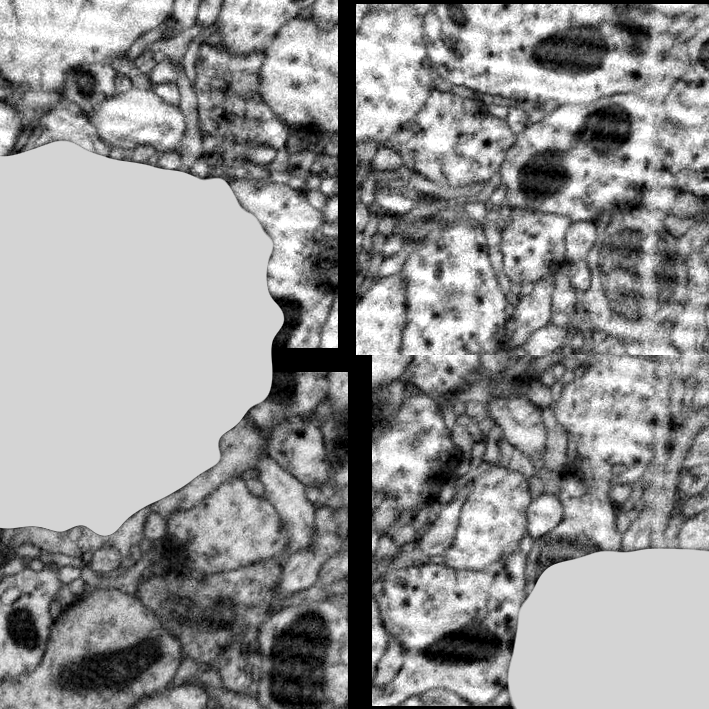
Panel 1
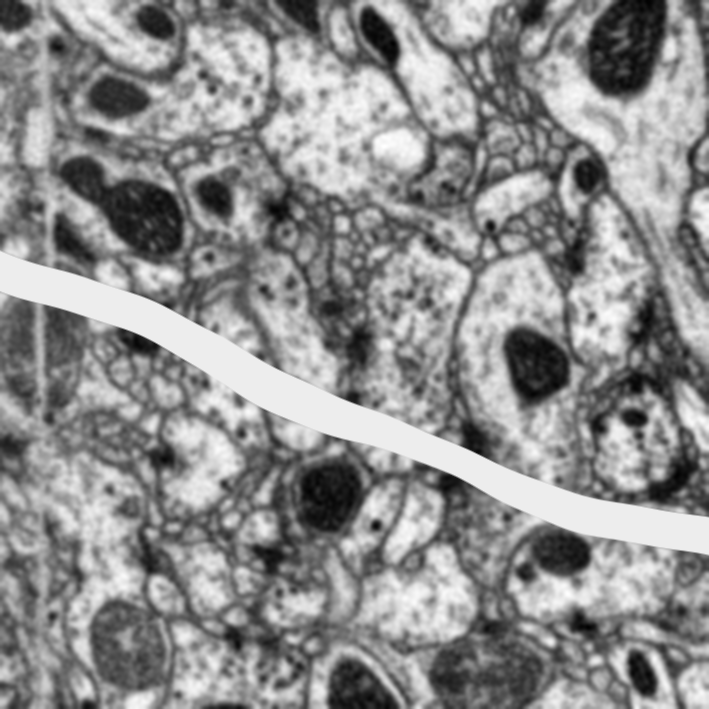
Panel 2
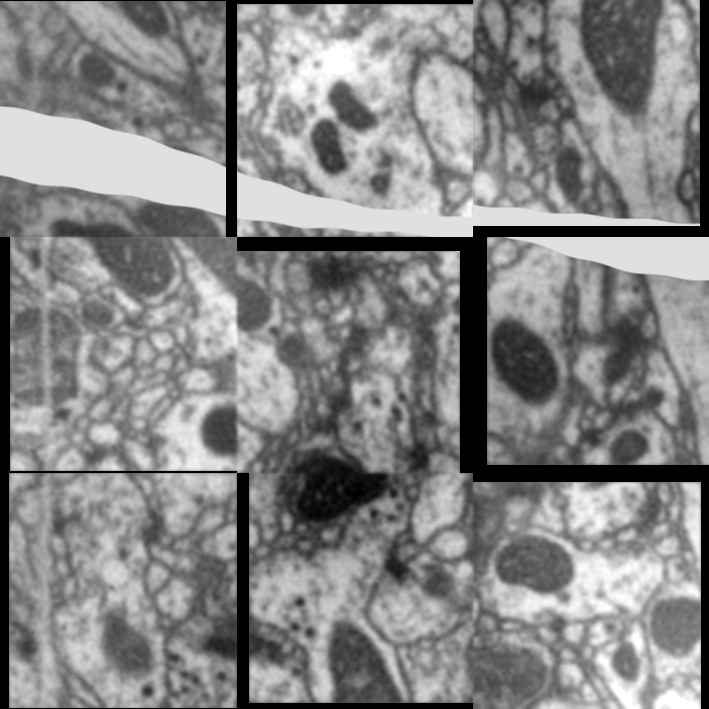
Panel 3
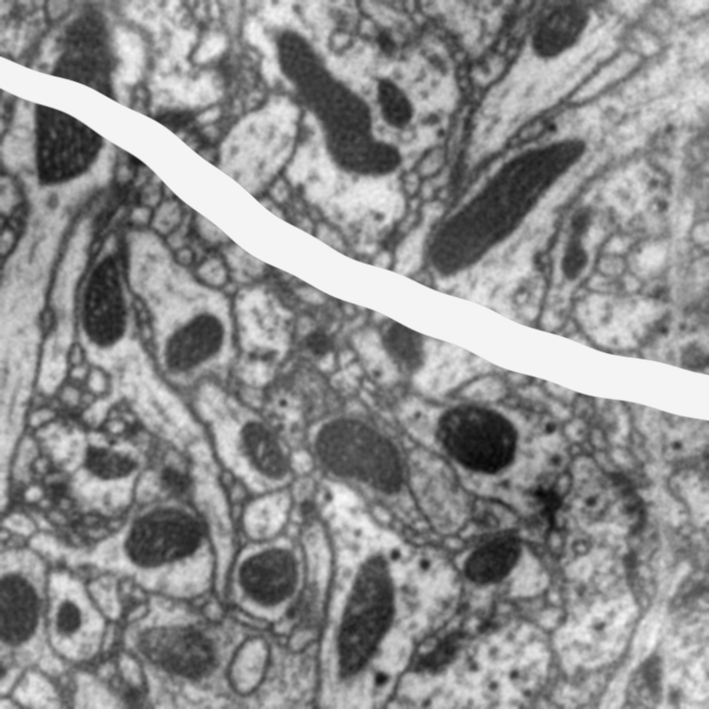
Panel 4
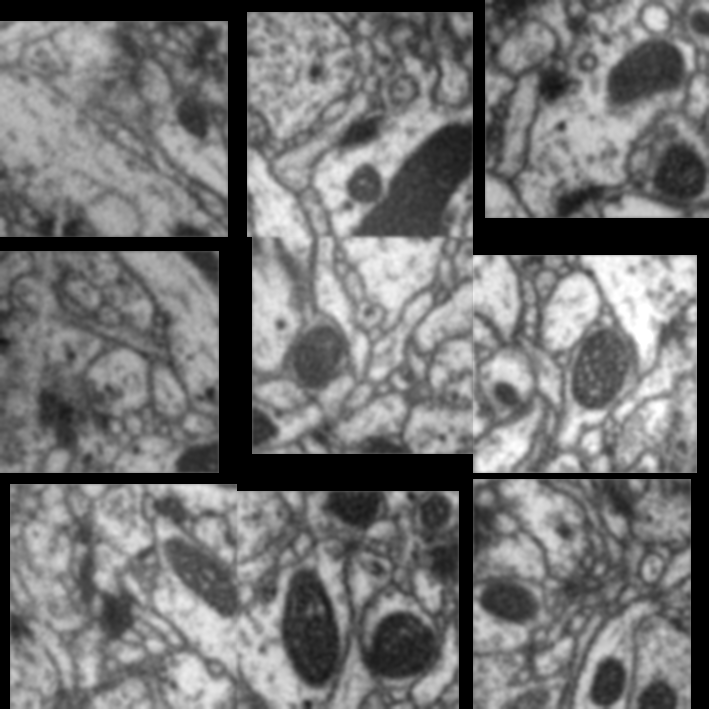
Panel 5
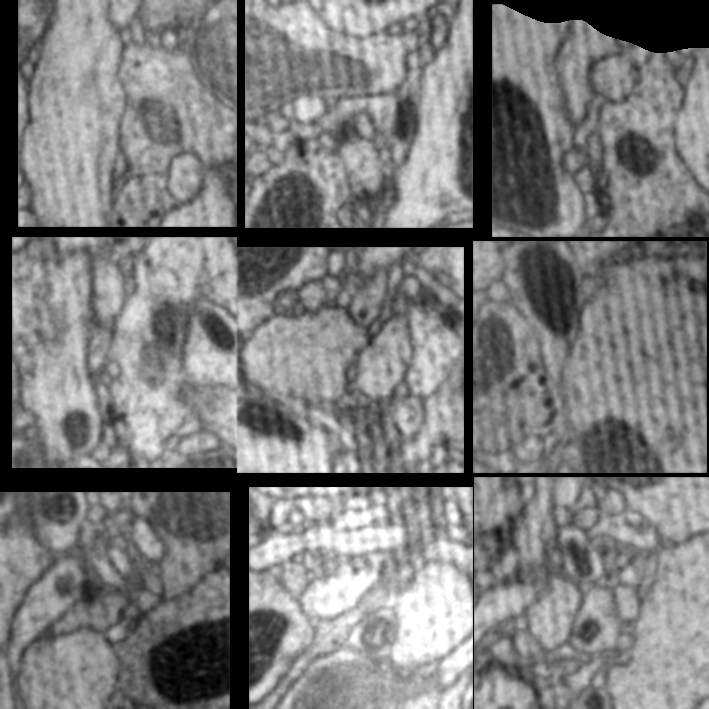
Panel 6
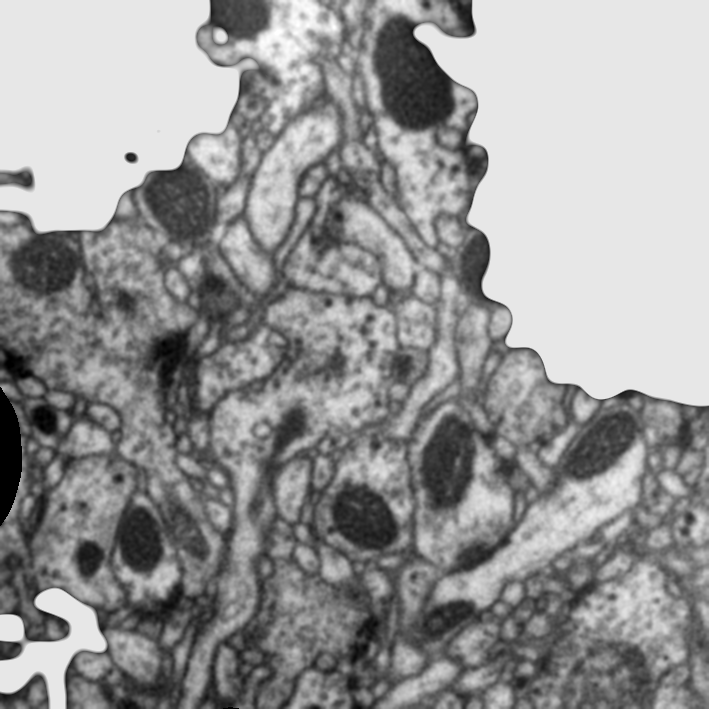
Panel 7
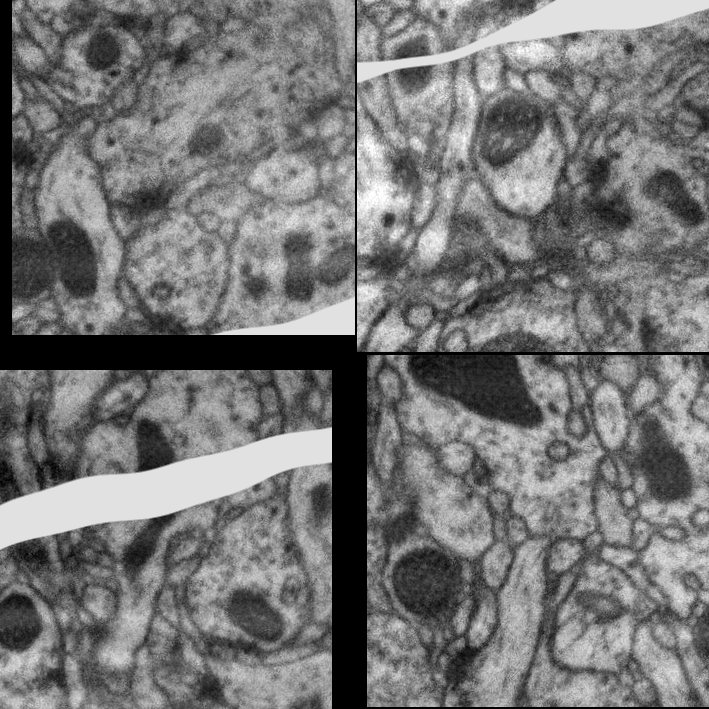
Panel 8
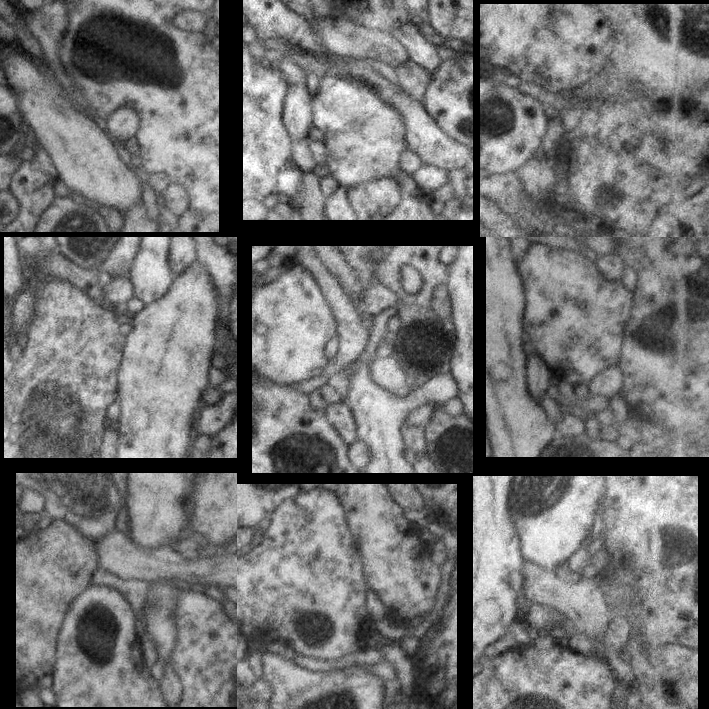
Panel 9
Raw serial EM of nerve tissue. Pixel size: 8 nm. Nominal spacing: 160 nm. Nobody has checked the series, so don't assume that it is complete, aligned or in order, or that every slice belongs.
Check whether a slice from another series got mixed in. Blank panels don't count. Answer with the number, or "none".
6

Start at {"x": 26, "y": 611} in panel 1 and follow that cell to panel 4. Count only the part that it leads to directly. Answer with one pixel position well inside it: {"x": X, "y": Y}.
{"x": 74, "y": 628}

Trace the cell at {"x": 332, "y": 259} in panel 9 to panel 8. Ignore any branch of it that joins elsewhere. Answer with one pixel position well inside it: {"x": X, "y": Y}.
{"x": 612, "y": 521}

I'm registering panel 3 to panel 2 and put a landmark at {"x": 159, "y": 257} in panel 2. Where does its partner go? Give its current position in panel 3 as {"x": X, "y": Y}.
{"x": 155, "y": 290}

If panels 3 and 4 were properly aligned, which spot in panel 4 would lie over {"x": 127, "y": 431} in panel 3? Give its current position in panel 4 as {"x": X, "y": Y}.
{"x": 578, "y": 442}

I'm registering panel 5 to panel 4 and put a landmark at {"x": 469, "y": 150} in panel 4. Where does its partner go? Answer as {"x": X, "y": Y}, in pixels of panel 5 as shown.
{"x": 285, "y": 221}

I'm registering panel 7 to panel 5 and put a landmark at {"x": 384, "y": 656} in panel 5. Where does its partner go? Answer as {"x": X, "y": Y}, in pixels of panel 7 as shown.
{"x": 368, "y": 518}

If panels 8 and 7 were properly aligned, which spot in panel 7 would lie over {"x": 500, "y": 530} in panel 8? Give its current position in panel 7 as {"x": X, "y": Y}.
{"x": 249, "y": 141}

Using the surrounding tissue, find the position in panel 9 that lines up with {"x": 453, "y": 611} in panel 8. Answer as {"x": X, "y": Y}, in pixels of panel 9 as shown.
{"x": 130, "y": 269}

